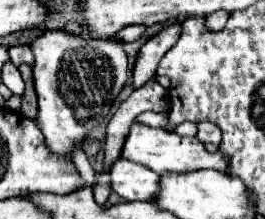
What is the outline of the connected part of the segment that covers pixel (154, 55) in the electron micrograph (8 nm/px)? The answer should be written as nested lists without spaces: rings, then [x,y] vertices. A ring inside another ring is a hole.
[[[169,25],[165,29],[161,29],[157,35],[153,35],[137,53],[137,61],[133,67],[133,89],[143,87],[149,79],[155,77],[155,69],[159,65],[159,61],[163,59],[163,55],[177,43],[177,35],[181,35],[181,27]]]

